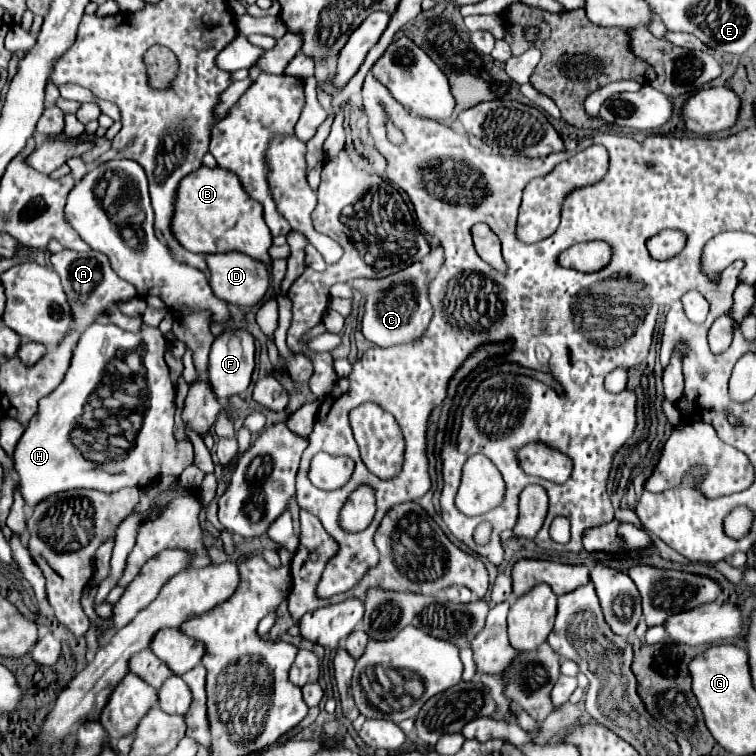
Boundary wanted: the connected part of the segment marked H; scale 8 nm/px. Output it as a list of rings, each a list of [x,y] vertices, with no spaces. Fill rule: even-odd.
[[[112,323],[90,325],[82,333],[74,349],[74,357],[64,381],[50,395],[42,397],[38,415],[30,419],[12,455],[14,471],[18,473],[18,487],[24,501],[30,507],[36,507],[40,501],[70,489],[96,489],[96,491],[112,493],[122,487],[146,489],[165,475],[179,477],[192,463],[190,440],[174,439],[174,411],[176,411],[174,401],[176,401],[176,387],[182,369],[184,369],[182,359],[172,355],[168,341],[164,339],[158,327],[142,325],[140,333],[130,333]],[[138,345],[144,351],[142,365],[146,369],[146,379],[148,379],[148,407],[144,413],[142,429],[138,431],[132,449],[128,449],[122,455],[122,459],[106,459],[102,463],[86,459],[82,451],[74,447],[74,443],[70,441],[70,433],[76,425],[76,419],[82,415],[84,405],[100,385],[108,361],[118,351],[134,351]]]

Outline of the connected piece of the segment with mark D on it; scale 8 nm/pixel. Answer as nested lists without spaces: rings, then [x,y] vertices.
[[[226,251],[226,253],[208,253],[204,255],[208,265],[208,283],[216,297],[220,297],[226,303],[242,305],[242,307],[254,307],[260,303],[270,287],[270,273],[268,267],[262,261],[256,261],[248,255],[242,255],[238,251]]]

